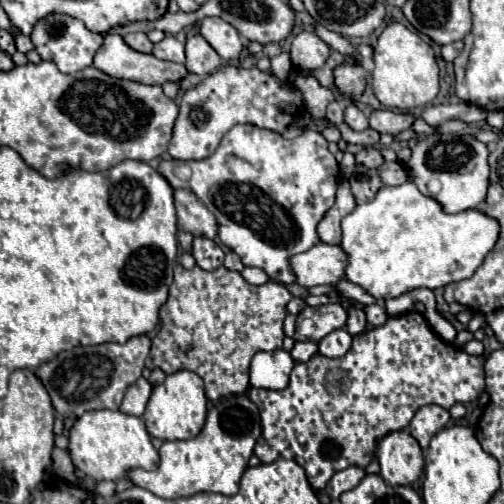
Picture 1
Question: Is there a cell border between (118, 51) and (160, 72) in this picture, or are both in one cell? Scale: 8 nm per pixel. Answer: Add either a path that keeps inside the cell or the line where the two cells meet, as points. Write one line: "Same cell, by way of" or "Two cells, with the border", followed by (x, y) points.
Same cell, by way of (139, 64)

